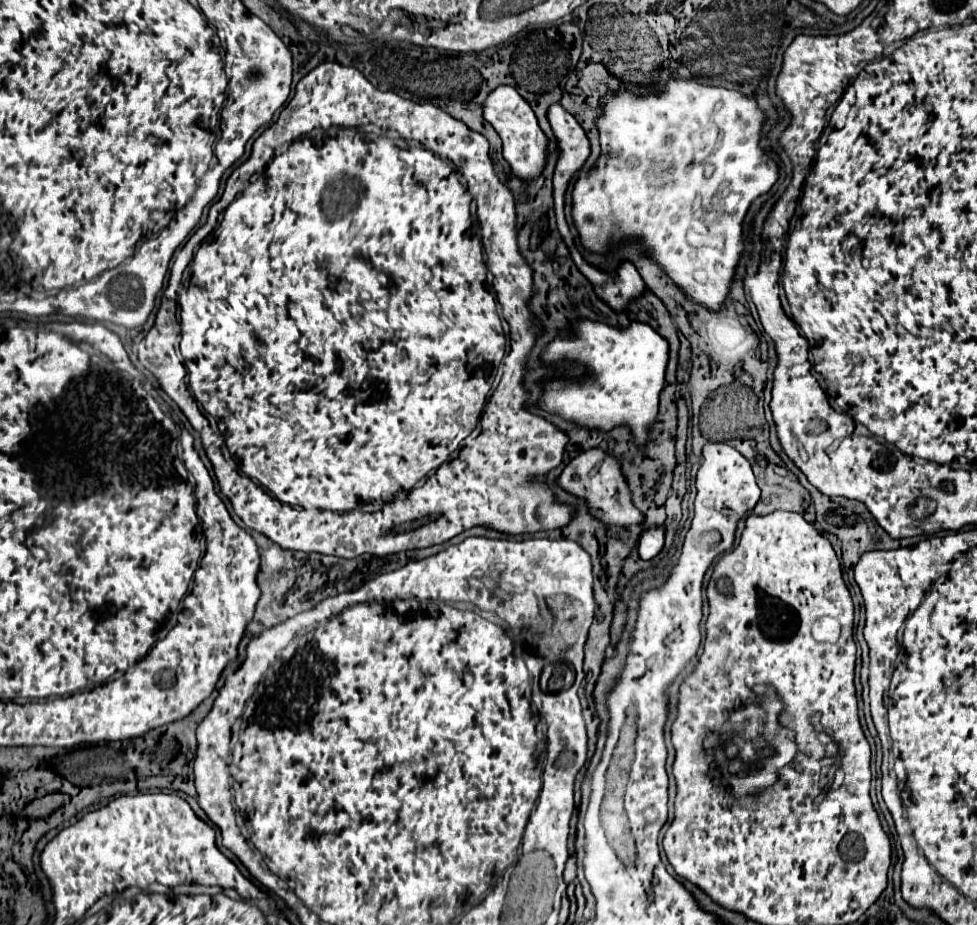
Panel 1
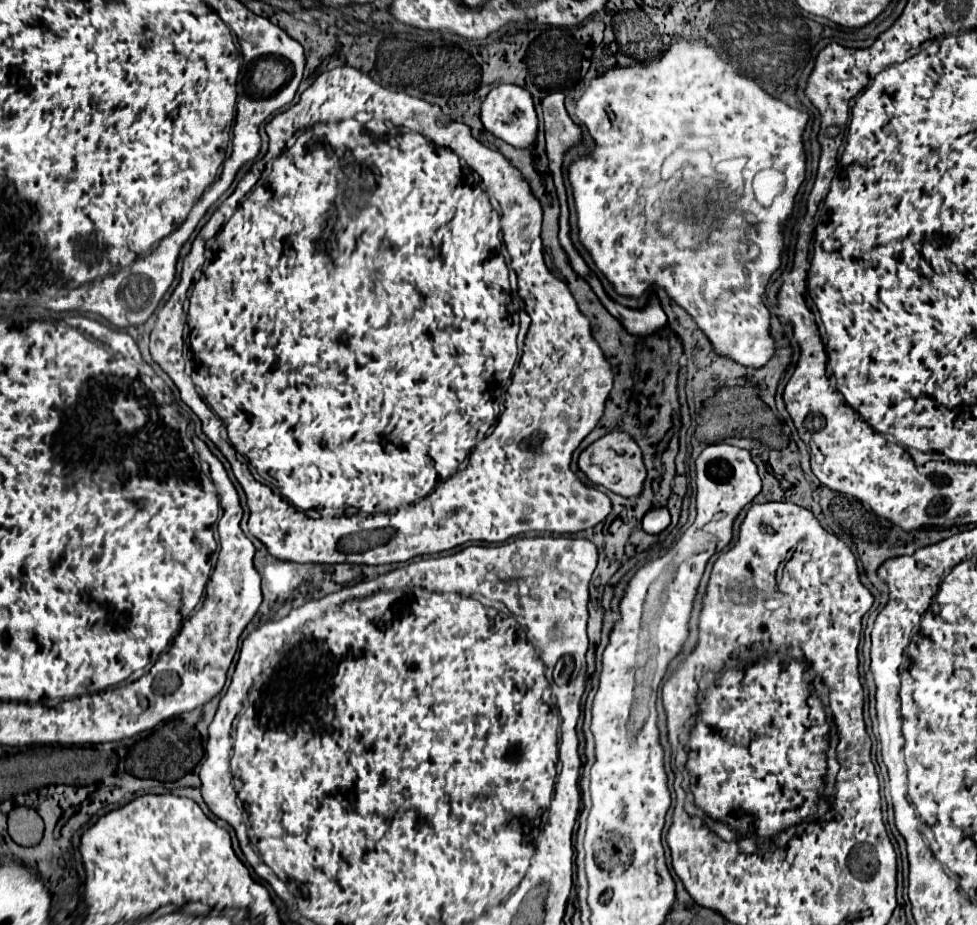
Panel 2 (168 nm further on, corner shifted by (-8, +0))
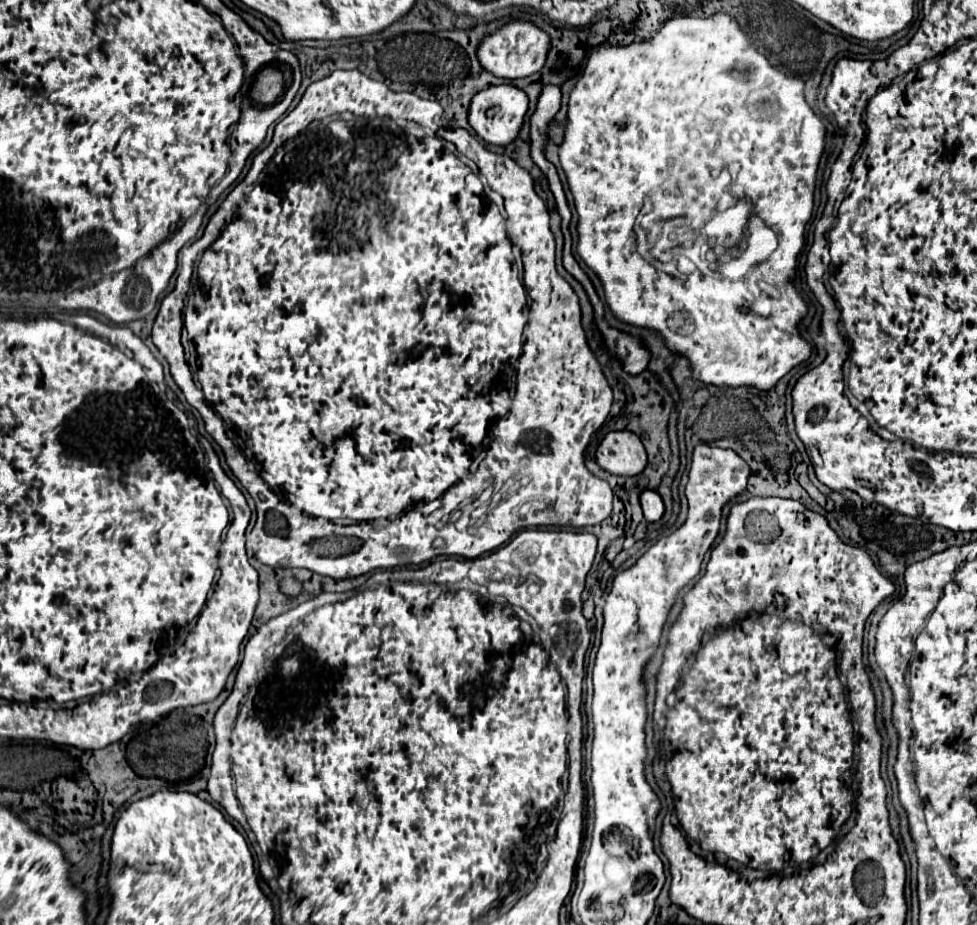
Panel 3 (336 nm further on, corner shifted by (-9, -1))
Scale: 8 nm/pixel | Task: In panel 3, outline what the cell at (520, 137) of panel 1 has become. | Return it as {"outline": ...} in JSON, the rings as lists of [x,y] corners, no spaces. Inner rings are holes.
{"outline":[[[496,85],[496,87],[488,87],[480,91],[472,99],[468,121],[482,141],[492,145],[508,145],[518,137],[524,125],[526,111],[528,111],[528,95],[522,89],[514,85]]]}

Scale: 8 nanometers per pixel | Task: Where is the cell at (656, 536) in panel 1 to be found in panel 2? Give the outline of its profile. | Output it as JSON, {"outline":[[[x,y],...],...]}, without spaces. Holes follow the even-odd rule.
{"outline":[[[653,508],[643,516],[643,530],[649,534],[659,534],[669,526],[669,522],[671,516],[667,508]]]}

